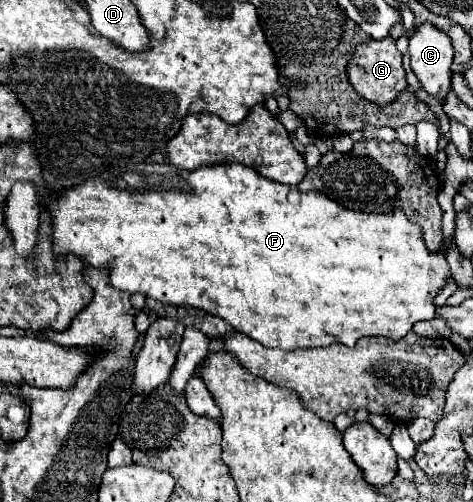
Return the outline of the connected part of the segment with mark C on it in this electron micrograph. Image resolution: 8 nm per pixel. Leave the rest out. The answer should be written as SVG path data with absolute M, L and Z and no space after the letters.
M418 25L410 37L408 53L410 67L420 79L422 87L428 93L444 99L450 93L454 57L450 37L446 37L436 25Z

